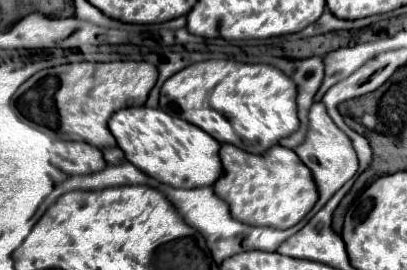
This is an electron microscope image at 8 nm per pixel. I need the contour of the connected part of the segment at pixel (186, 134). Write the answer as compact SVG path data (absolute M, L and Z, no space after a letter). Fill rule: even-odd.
M123 108L109 118L107 126L117 140L117 146L123 150L125 160L161 184L169 184L173 188L199 188L213 186L221 176L217 140L209 138L209 134L197 126L181 118L173 118L159 108Z

